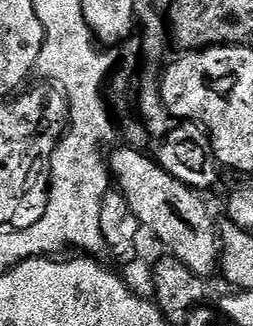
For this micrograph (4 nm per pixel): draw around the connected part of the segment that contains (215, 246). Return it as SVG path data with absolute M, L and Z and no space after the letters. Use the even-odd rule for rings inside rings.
M126 145L118 146L107 162L116 190L127 199L131 212L141 225L156 232L170 256L178 258L191 273L202 277L209 277L212 271L218 270L221 257L219 223L213 220L208 205L197 196L194 188L171 177L167 169L158 165L156 158Z

